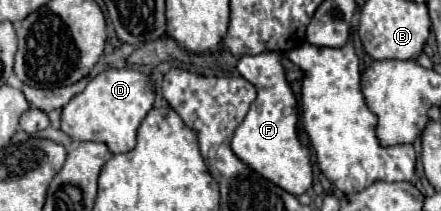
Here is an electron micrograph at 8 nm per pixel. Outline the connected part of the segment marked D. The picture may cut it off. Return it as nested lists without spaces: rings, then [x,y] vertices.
[[[110,69],[104,73],[98,73],[82,93],[70,99],[70,103],[62,109],[62,131],[72,139],[72,141],[98,141],[108,147],[110,153],[128,153],[136,145],[136,129],[140,121],[146,117],[146,113],[154,105],[154,87],[150,79],[134,69]]]

